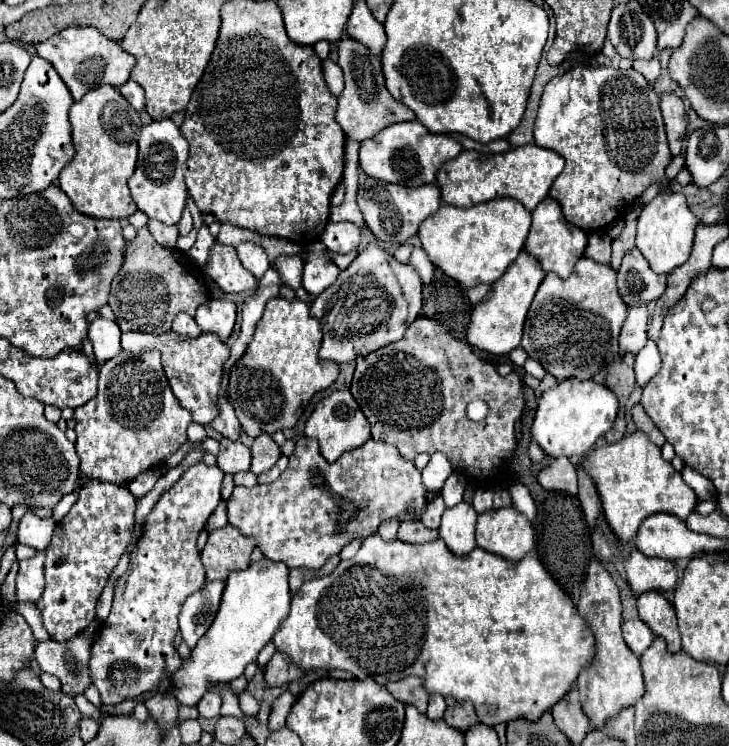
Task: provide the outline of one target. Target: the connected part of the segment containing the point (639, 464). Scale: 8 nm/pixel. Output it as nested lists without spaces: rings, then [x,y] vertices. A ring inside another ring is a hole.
[[[643,432],[627,434],[617,444],[595,448],[583,458],[583,470],[591,476],[603,504],[607,524],[621,542],[635,538],[639,524],[651,514],[673,514],[685,520],[697,504],[695,492],[683,482],[681,472],[675,472],[669,462],[661,458],[661,450]]]

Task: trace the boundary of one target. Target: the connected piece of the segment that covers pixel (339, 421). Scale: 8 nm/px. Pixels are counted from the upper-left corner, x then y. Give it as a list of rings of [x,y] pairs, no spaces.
[[[337,390],[315,406],[311,418],[305,424],[305,436],[315,438],[319,442],[319,450],[327,462],[335,462],[341,454],[363,446],[371,438],[371,426],[353,394],[349,390]]]

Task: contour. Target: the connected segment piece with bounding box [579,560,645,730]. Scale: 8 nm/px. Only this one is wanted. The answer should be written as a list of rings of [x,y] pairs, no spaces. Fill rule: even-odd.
[[[591,560],[587,578],[583,582],[581,594],[579,594],[579,612],[589,624],[589,628],[595,634],[595,646],[597,646],[597,656],[593,664],[583,670],[579,678],[579,698],[585,716],[589,718],[593,728],[603,728],[611,718],[615,718],[623,708],[633,706],[643,694],[645,694],[645,684],[641,676],[641,666],[639,666],[639,656],[635,656],[627,646],[621,636],[621,600],[619,600],[619,590],[605,570],[605,566],[597,560]]]

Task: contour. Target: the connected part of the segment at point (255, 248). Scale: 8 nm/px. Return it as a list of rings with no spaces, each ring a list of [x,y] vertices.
[[[243,242],[237,246],[237,254],[241,264],[259,280],[265,270],[269,268],[269,258],[263,250],[263,246],[259,246],[257,242]]]

